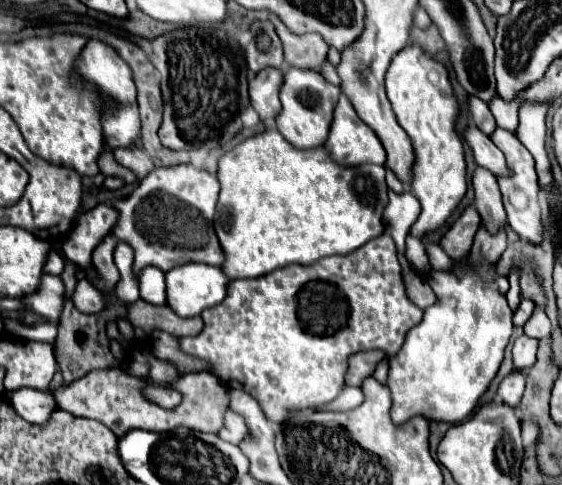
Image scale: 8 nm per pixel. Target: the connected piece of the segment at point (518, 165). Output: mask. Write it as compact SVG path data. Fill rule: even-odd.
M497 129L491 137L491 141L503 151L507 165L513 169L511 177L499 177L499 187L501 187L501 195L503 195L503 205L509 217L509 227L519 235L519 239L531 243L531 245L541 245L543 241L543 223L541 223L541 205L539 205L539 185L537 185L537 173L533 169L533 157L531 153L521 145L521 141L505 131L505 129Z

